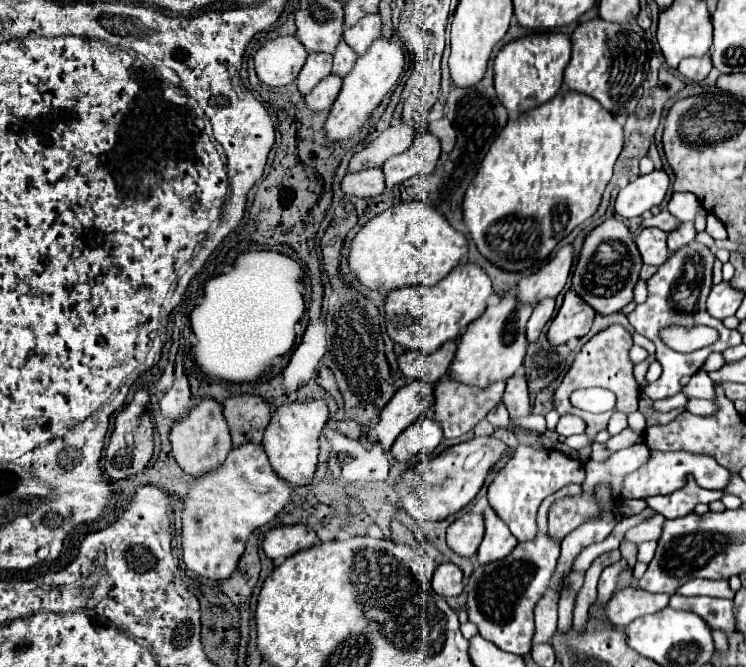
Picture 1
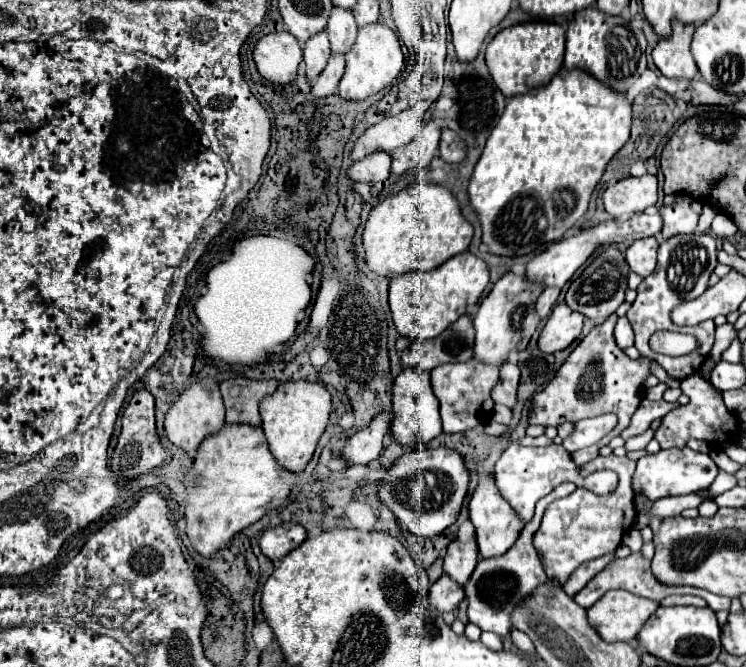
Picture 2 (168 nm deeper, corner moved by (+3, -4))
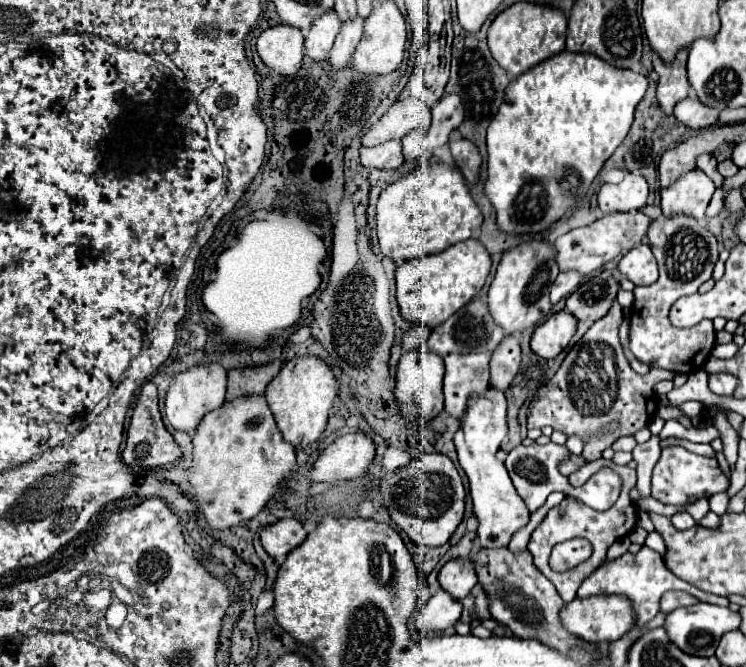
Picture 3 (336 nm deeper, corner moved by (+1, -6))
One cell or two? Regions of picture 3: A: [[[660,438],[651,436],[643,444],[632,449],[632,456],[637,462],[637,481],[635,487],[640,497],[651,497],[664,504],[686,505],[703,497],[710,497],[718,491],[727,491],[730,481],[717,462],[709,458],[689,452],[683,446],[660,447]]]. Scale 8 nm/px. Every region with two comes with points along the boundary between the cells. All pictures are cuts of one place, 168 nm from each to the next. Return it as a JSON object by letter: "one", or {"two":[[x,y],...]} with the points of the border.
{"A":{"two":[[661,447],[660,455],[653,466],[650,477],[650,495]]}}

